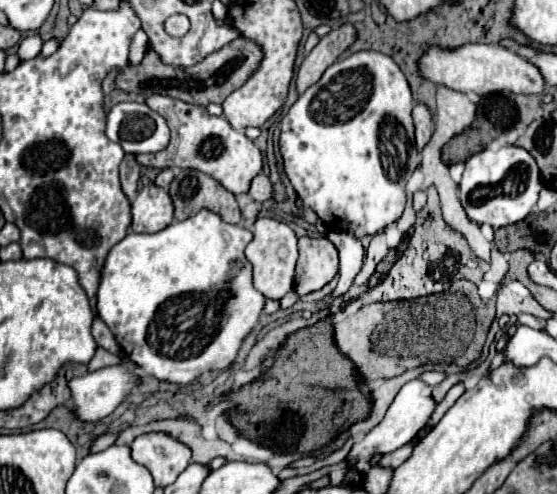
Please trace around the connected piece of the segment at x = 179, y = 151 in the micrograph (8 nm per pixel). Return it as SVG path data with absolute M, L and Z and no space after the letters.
M161 94L149 96L147 106L159 112L167 120L169 130L171 130L171 140L169 140L169 146L157 154L137 156L139 164L153 166L153 168L179 166L179 168L201 170L209 174L211 178L219 180L219 184L225 186L235 196L245 194L249 190L249 182L263 168L263 156L259 148L253 144L253 140L249 140L243 132L233 130L225 118L211 116L201 106L193 106L175 98L165 98Z

